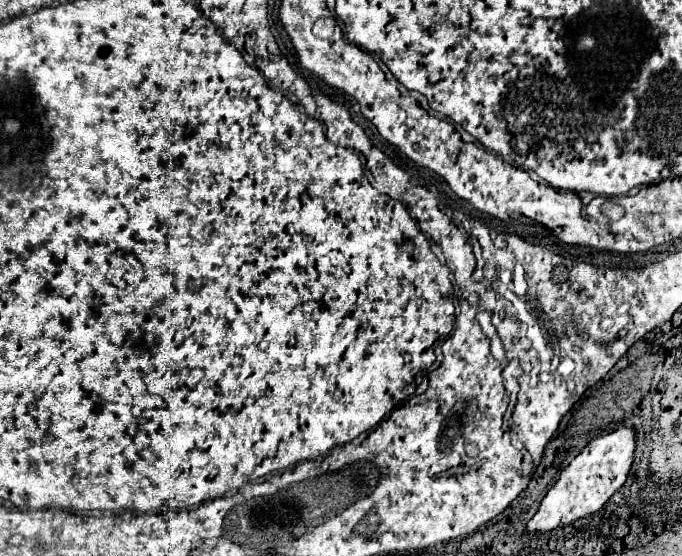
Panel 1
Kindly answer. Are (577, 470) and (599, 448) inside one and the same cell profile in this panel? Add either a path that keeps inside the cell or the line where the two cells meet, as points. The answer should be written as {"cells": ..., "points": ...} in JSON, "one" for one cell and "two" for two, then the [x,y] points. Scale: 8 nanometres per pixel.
{"cells":"one","points":[[579,471]]}

